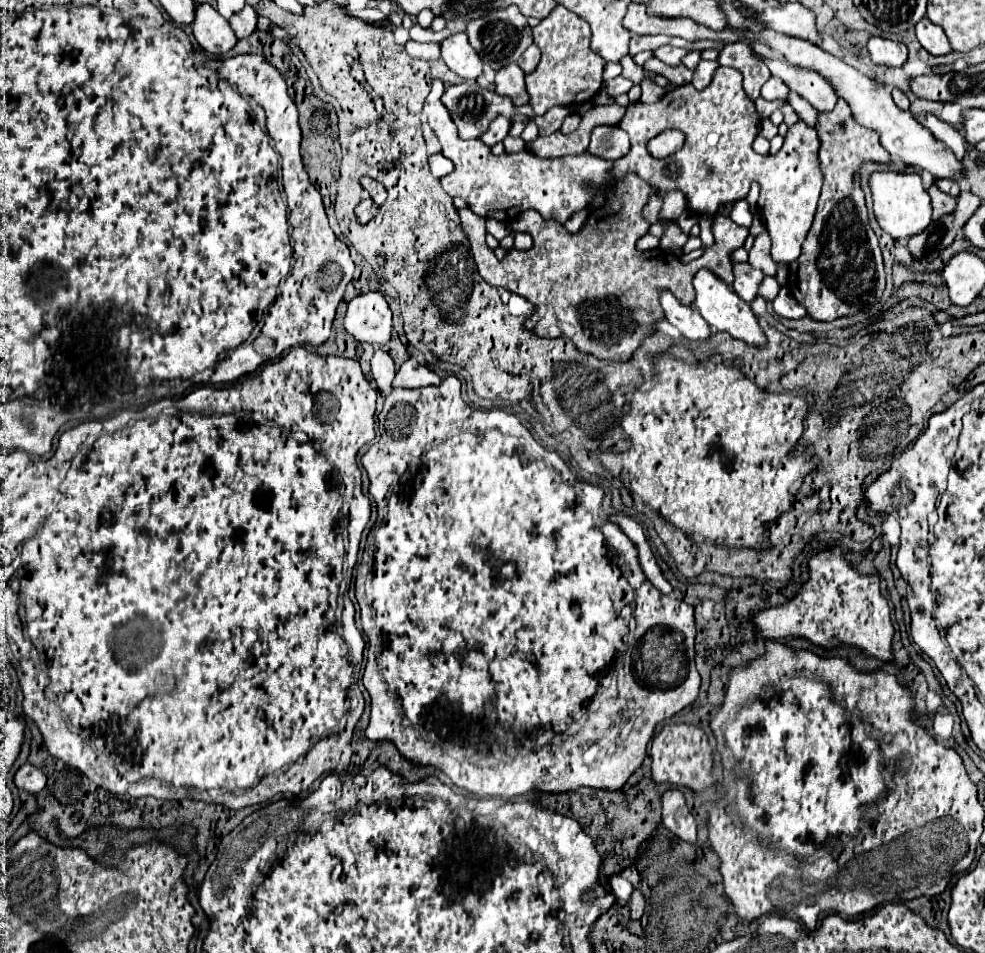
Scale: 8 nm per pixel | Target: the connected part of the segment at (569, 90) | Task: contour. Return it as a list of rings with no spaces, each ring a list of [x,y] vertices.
[[[558,5],[548,19],[542,19],[540,25],[532,29],[532,33],[534,43],[542,51],[540,65],[536,71],[526,75],[526,89],[536,115],[544,115],[554,105],[580,105],[584,101],[592,101],[602,87],[602,71],[606,61],[590,49],[590,25],[576,13]]]

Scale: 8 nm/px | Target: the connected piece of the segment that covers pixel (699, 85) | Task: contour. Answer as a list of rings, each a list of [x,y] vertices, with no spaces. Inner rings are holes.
[[[702,59],[702,61],[698,63],[698,67],[694,69],[692,85],[694,85],[696,89],[706,89],[706,87],[710,85],[712,77],[714,77],[716,67],[720,67],[720,63],[718,63],[718,61],[704,61],[704,59]]]

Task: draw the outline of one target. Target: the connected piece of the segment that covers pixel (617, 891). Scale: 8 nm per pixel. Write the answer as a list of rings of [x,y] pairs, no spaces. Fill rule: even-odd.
[[[614,875],[614,877],[610,877],[610,891],[616,895],[618,901],[628,903],[630,897],[632,897],[632,891],[634,891],[634,889],[632,889],[632,885],[630,885],[624,877]]]

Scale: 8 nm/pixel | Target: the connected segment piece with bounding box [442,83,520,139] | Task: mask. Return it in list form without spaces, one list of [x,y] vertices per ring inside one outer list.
[[[468,83],[446,87],[442,103],[450,111],[462,139],[478,139],[498,115],[512,117],[514,113],[520,113],[518,107],[512,107],[510,99]]]

